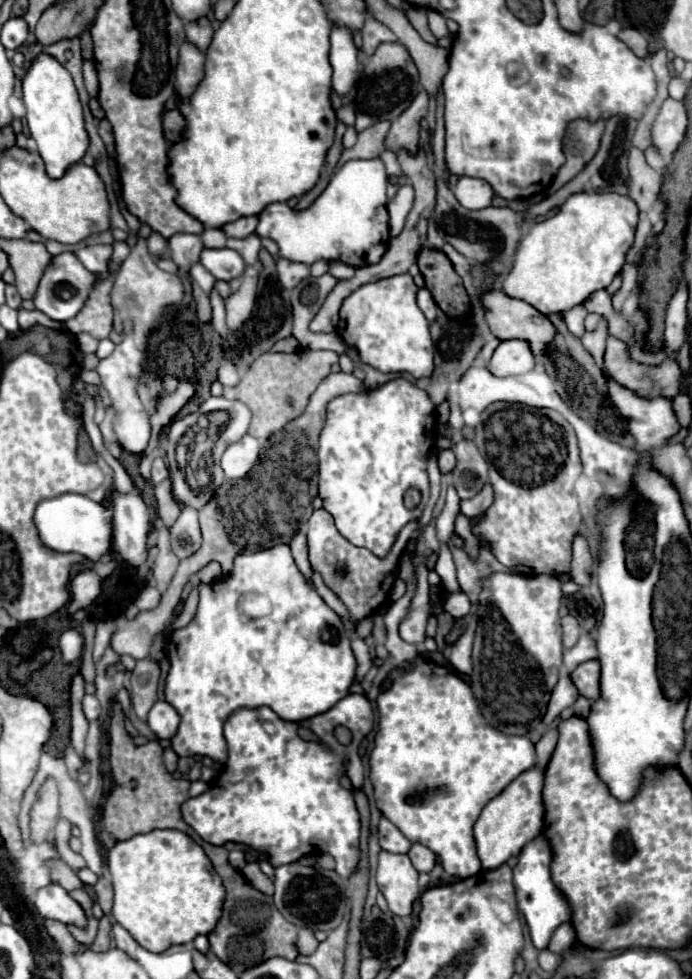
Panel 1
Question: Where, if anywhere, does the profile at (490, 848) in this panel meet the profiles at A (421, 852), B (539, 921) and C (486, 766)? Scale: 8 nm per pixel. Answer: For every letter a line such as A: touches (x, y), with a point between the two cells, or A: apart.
A: apart
B: touches (527, 842)
C: touches (484, 807)

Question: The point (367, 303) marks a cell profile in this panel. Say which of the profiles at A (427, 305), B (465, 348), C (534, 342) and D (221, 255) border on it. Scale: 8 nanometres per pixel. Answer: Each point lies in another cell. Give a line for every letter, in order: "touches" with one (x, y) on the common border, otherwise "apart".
A: touches (420, 308)
B: touches (433, 353)
C: apart
D: apart

